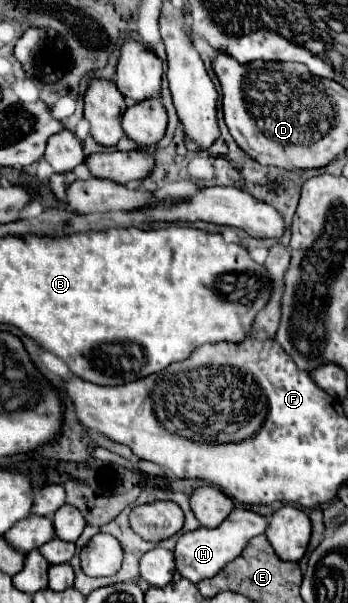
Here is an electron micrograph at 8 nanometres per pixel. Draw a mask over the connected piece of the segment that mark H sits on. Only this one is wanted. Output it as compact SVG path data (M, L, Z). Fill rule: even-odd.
M233 509L231 515L219 527L215 527L215 529L199 527L199 529L189 531L179 537L177 547L175 547L177 571L193 583L209 579L215 573L219 573L219 569L223 569L223 565L227 565L229 561L239 557L239 553L245 549L245 545L253 537L265 533L265 529L267 529L267 519L263 515L249 511L249 509Z

